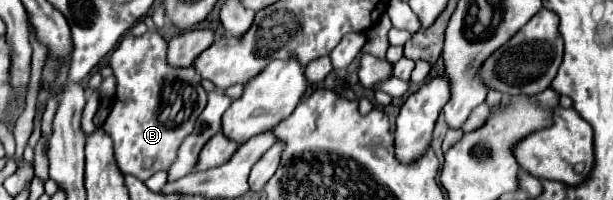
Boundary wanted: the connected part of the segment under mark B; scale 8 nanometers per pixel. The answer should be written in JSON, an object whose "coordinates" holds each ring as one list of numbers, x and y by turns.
{"coordinates":[[127,32,113,50,109,66,117,78,117,92,113,98,113,110,103,128,115,142,115,158,121,172,147,180,159,170,169,170,175,162,181,142,193,132,193,126,207,104,207,94,201,86,201,76,193,68,171,68,167,64,167,42,157,32,147,32,139,38]]}

